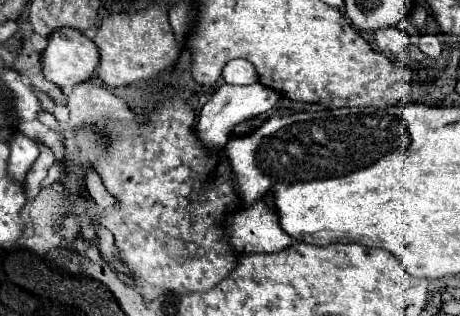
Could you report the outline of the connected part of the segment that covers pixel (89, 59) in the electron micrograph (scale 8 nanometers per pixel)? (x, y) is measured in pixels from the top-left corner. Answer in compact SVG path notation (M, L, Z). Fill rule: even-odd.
M63 26L47 36L47 48L41 54L41 62L43 62L43 74L47 80L57 84L59 88L69 88L93 76L99 64L99 52L97 52L97 46L83 32Z

